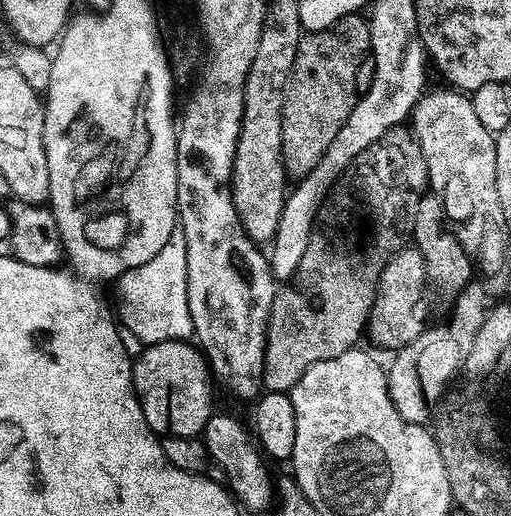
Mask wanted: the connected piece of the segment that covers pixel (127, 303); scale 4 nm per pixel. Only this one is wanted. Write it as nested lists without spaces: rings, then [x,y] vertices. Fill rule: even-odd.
[[[180,227],[174,229],[167,243],[163,243],[159,255],[131,267],[117,278],[115,288],[121,296],[120,324],[132,331],[144,346],[190,340],[194,336],[194,320],[187,295],[187,239]]]

